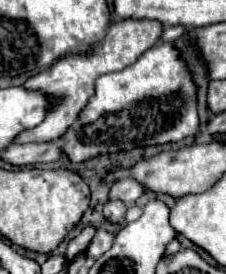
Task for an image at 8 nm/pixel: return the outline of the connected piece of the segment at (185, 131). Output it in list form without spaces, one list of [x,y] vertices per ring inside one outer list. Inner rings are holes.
[[[160,43],[158,47],[144,51],[130,67],[122,71],[106,73],[98,77],[94,87],[96,91],[88,99],[88,105],[80,111],[78,119],[66,129],[62,137],[60,151],[62,151],[62,157],[68,159],[70,163],[82,163],[98,155],[130,151],[134,147],[176,143],[186,137],[196,137],[200,131],[200,121],[196,111],[196,87],[192,83],[190,71],[186,69],[178,51],[170,43]]]

